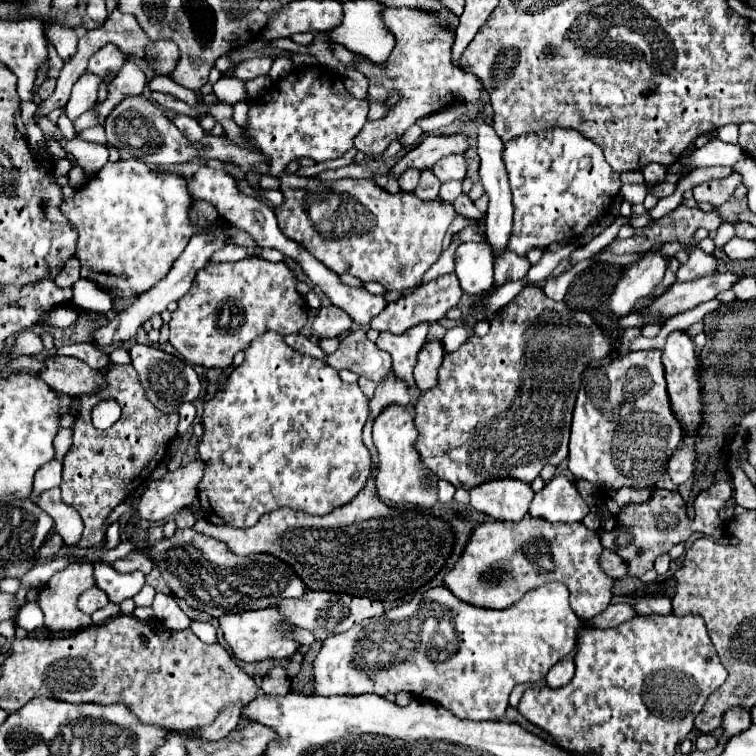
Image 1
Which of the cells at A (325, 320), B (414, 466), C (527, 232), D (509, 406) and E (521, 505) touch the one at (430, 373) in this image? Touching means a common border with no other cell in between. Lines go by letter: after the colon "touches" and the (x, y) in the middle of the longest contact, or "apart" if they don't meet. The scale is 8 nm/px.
A: apart
B: apart
C: apart
D: touches (437, 376)
E: apart

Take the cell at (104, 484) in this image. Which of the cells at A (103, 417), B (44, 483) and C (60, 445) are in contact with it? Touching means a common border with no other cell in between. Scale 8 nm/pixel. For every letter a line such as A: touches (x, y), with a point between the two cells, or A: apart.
A: touches (114, 423)
B: touches (61, 475)
C: touches (70, 447)

